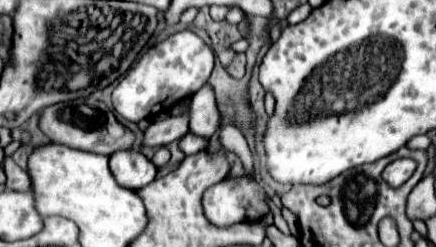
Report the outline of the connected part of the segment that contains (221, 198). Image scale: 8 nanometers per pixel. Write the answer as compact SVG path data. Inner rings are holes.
M229 178L211 186L203 194L203 210L217 226L257 222L271 212L265 190L253 178Z

